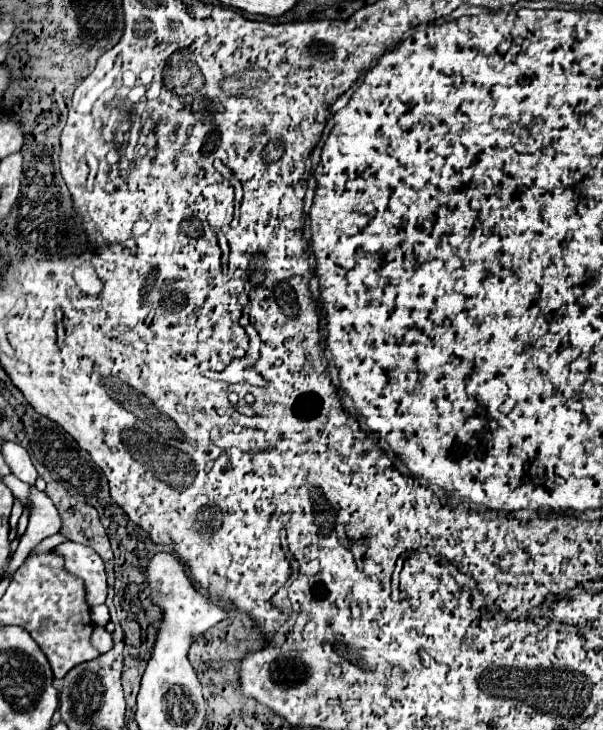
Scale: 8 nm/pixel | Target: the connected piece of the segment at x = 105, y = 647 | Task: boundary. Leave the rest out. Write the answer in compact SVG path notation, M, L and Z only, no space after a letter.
M102 626L94 628L94 632L92 632L92 646L98 652L108 652L112 648L112 636L106 632L106 628L102 628Z

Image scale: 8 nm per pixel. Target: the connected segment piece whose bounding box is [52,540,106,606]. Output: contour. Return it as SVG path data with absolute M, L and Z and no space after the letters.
M66 540L58 544L54 554L64 558L64 570L80 578L86 586L86 602L90 606L104 604L106 600L106 572L102 558L88 546L76 544L72 540Z

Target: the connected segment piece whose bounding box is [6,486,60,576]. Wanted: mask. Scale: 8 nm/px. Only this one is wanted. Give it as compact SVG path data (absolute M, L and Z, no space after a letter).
M36 486L30 488L30 520L28 520L28 528L24 532L24 536L20 538L20 544L14 552L14 558L12 558L12 564L6 572L12 574L16 572L16 568L24 562L24 558L30 554L30 550L40 542L44 540L46 536L52 536L60 532L60 516L58 516L58 510L54 508L52 500L36 490Z

